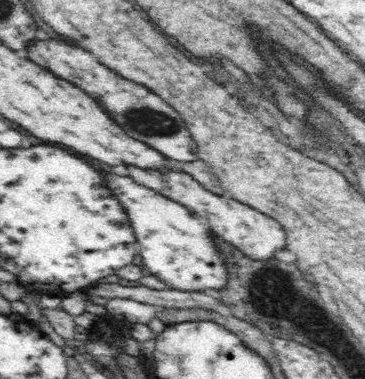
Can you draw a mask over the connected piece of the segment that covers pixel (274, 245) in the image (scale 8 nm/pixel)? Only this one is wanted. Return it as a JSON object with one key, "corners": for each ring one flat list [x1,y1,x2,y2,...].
{"corners":[[130,167,128,173,136,183,140,183,148,189,154,189,158,195,162,195,178,205,188,207,196,217,206,219,208,231,212,231,218,239,236,247,250,259,272,259,272,255,276,255,276,251,282,251,286,247,286,233,274,219,270,219,270,217,258,213,256,209,250,209,248,205,242,205,234,199,224,199,214,193,208,193,202,185,196,183,196,179,186,175,184,171,180,173,176,169,162,169,158,173,158,171,142,171,142,169]]}

